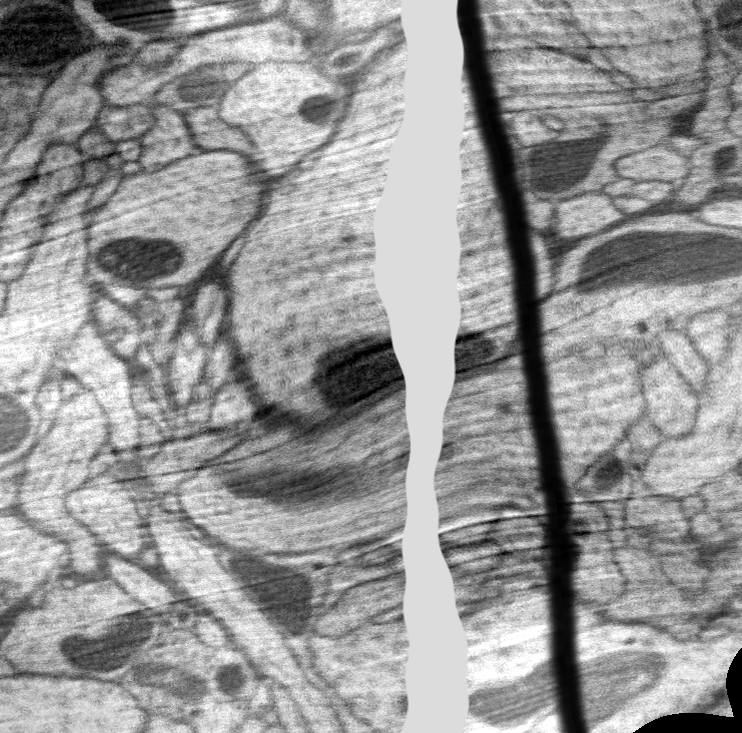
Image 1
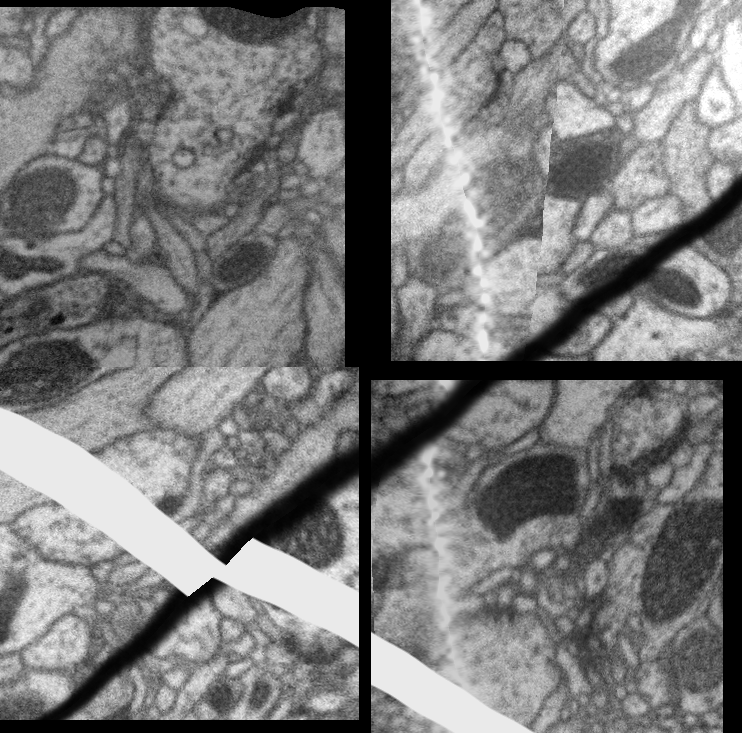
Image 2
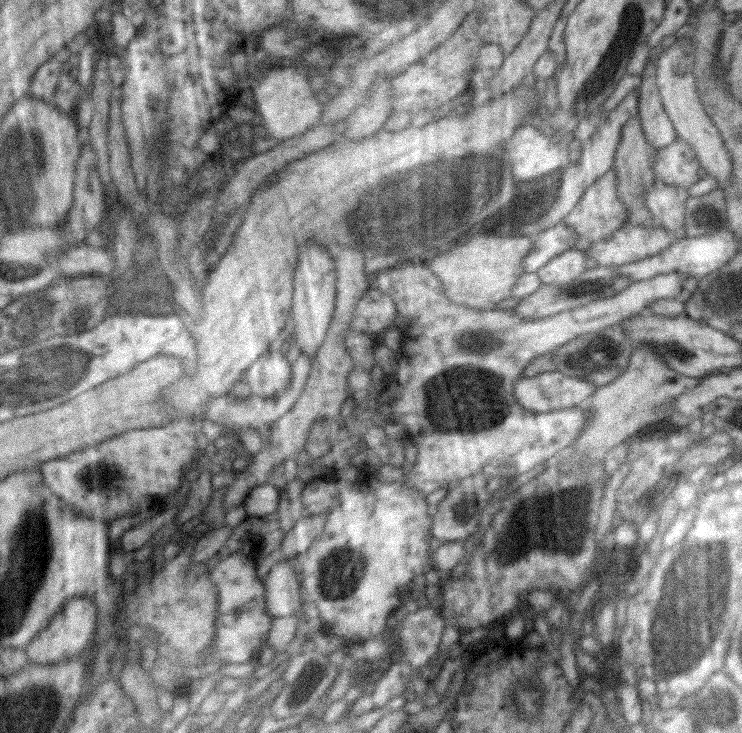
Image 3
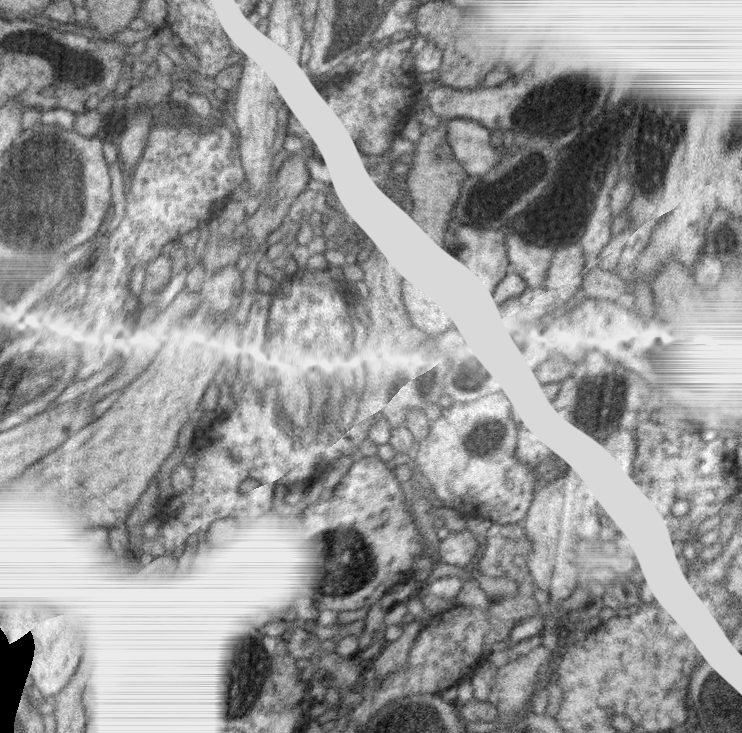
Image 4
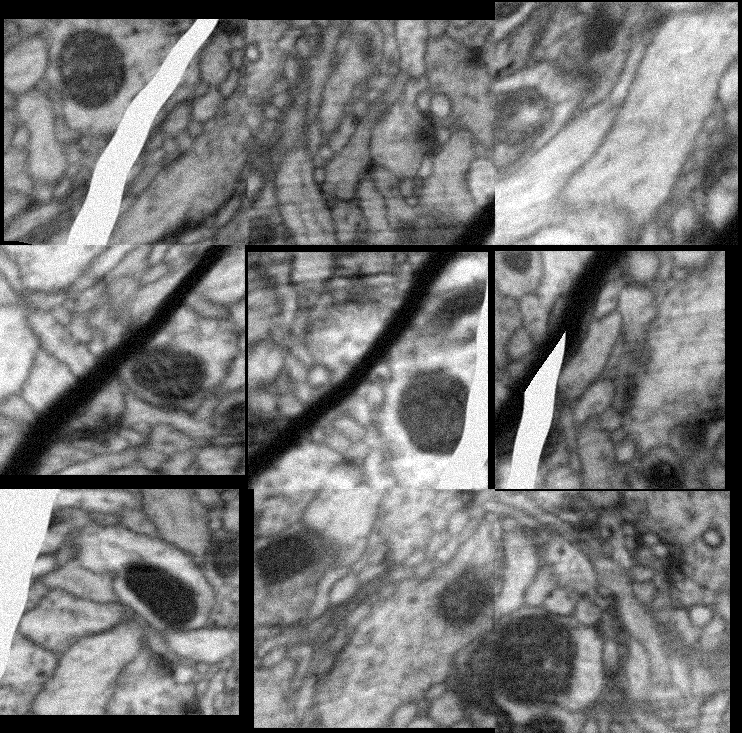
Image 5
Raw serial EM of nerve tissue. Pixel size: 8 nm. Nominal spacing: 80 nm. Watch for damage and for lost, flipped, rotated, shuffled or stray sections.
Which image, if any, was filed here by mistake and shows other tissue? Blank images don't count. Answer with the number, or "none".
1

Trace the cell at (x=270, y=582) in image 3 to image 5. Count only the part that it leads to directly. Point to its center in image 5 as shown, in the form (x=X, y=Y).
(x=31, y=109)

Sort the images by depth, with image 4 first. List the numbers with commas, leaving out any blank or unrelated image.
4, 5, 2, 3

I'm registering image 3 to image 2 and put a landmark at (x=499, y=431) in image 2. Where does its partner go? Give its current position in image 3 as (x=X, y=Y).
(x=511, y=467)

